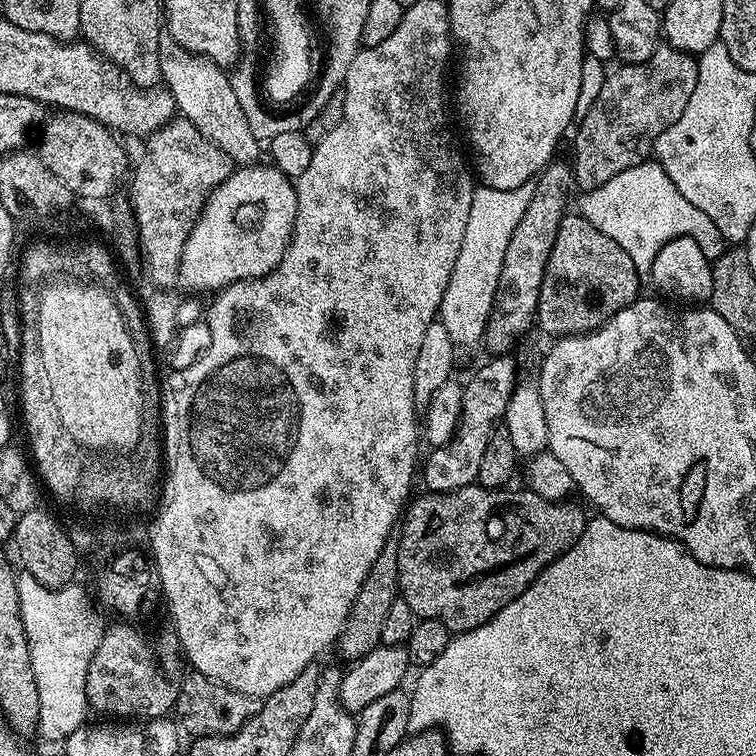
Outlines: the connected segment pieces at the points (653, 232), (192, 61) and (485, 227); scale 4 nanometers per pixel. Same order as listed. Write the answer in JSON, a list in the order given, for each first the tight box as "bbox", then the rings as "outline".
[{"bbox":[616,162,726,274],"outline":[[[655,162],[643,165],[643,172],[648,176],[648,220],[616,220],[616,236],[620,236],[620,244],[626,249],[636,263],[636,270],[641,274],[651,273],[652,263],[668,240],[679,236],[689,236],[702,246],[702,254],[706,254],[709,262],[718,259],[726,250],[726,241],[722,230],[698,210],[698,206],[690,206],[682,194],[670,182],[670,178],[662,170],[662,166]]]},{"bbox":[160,38,261,166],"outline":[[[171,38],[160,42],[160,74],[163,87],[174,98],[179,115],[191,122],[222,154],[232,159],[233,165],[252,166],[260,156],[261,141],[250,134],[246,116],[238,104],[237,85],[228,81],[221,65],[188,52],[181,44]]]},{"bbox":[438,183,532,361],"outline":[[[531,183],[514,186],[514,190],[480,186],[473,191],[470,218],[466,218],[466,234],[462,234],[462,250],[458,250],[438,313],[438,320],[446,328],[457,361],[470,359],[485,343],[487,322],[491,318],[506,248],[530,204],[532,192]]]}]

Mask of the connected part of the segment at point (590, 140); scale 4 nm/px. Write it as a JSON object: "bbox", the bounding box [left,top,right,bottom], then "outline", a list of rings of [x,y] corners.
{"bbox":[574,46,698,189],"outline":[[[661,46],[654,50],[650,58],[646,58],[646,62],[624,64],[613,76],[611,73],[605,79],[602,90],[598,90],[598,98],[594,98],[594,102],[583,113],[584,121],[576,132],[574,169],[577,189],[600,188],[604,183],[633,171],[649,159],[656,136],[662,134],[662,130],[674,126],[678,118],[682,118],[682,110],[686,110],[686,102],[690,102],[690,94],[694,94],[694,86],[698,82],[696,62],[695,55],[680,52],[671,46]]]}

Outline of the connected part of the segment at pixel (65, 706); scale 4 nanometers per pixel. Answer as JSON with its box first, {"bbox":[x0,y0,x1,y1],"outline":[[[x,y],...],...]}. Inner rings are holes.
{"bbox":[16,570,102,742],"outline":[[[23,570],[17,573],[16,578],[23,629],[26,630],[31,665],[34,666],[34,678],[39,692],[37,731],[46,739],[57,740],[57,742],[66,740],[74,730],[83,727],[89,717],[86,678],[89,674],[90,660],[98,648],[102,631],[102,623],[100,624],[97,616],[90,610],[88,596],[79,584],[73,582],[67,588],[48,588],[42,586],[32,574]]]}

